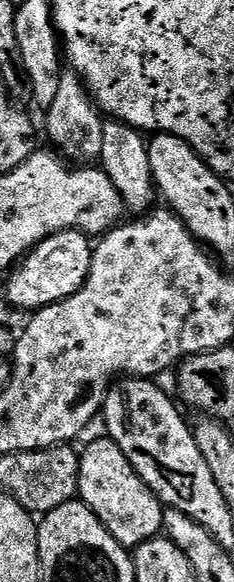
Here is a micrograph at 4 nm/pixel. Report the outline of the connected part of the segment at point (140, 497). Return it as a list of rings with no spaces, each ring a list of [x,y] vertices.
[[[101,438],[88,449],[79,453],[80,467],[77,470],[77,493],[79,499],[106,526],[106,530],[125,550],[135,550],[148,540],[155,540],[164,527],[162,505],[156,495],[148,489],[134,466],[122,454],[112,440]]]

